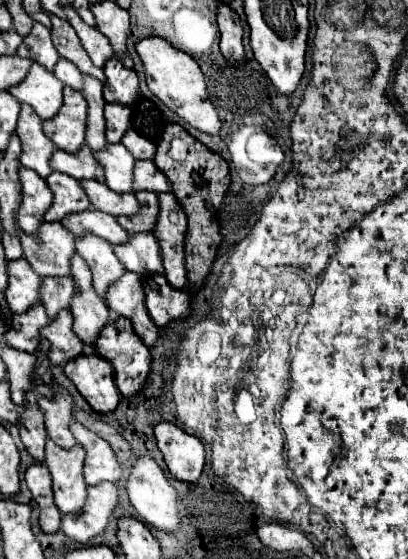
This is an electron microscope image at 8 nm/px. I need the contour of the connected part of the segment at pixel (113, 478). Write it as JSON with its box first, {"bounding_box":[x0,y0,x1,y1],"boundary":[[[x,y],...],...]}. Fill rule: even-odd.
{"bounding_box":[71,423,123,485],"boundary":[[[73,423],[71,431],[73,431],[75,439],[87,451],[87,459],[85,459],[85,467],[83,467],[87,485],[97,485],[103,481],[119,483],[123,479],[123,467],[121,467],[117,455],[113,453],[113,449],[109,447],[109,443],[103,441],[93,431],[89,431],[87,427],[83,427],[81,423]]]}

